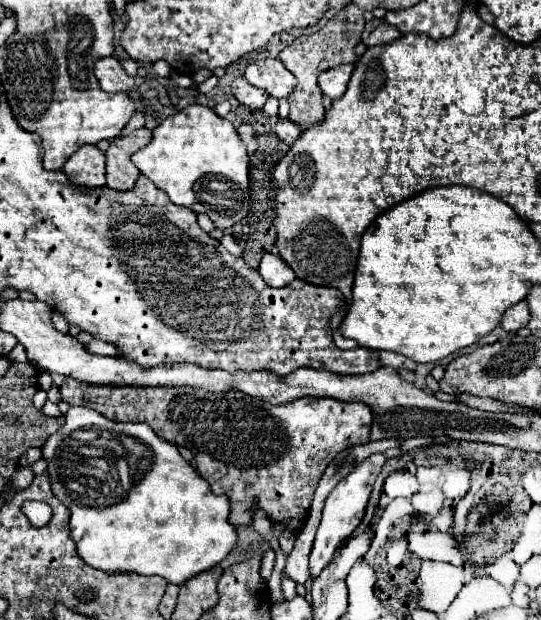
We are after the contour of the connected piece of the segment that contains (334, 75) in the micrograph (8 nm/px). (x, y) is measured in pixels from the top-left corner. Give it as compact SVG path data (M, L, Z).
M338 65L338 67L334 67L334 69L324 71L324 73L318 77L318 85L320 85L322 93L328 95L330 99L342 97L344 91L346 91L346 85L348 85L348 81L350 81L352 69L354 69L354 65Z

